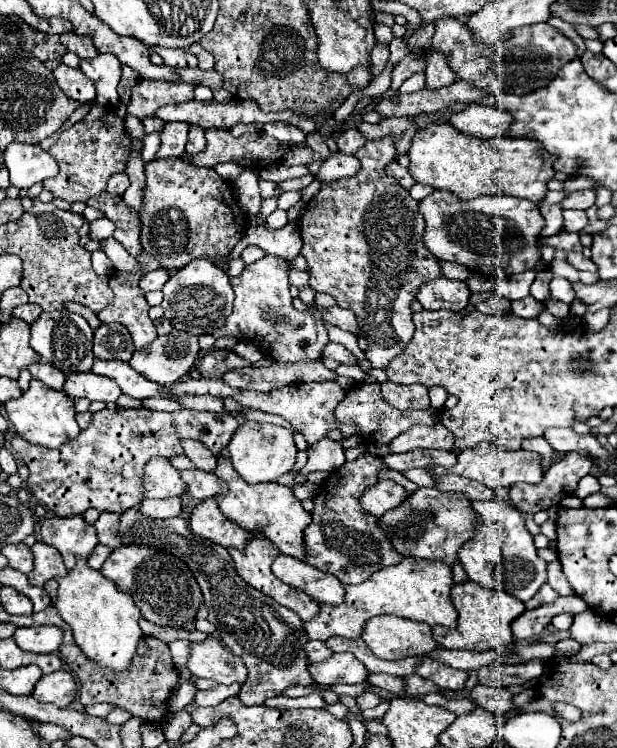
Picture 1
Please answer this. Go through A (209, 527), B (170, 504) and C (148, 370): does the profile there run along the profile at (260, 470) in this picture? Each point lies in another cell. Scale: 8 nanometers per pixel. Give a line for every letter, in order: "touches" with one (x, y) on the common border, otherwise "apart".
A: apart
B: apart
C: apart

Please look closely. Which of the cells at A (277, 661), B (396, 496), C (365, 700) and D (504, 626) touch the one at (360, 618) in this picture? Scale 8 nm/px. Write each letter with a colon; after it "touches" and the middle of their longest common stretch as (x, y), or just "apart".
A: touches (304, 632)
B: apart
C: apart
D: touches (456, 611)

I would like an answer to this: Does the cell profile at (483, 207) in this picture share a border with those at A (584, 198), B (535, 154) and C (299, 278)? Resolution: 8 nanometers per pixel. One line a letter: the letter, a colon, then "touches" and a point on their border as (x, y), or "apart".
A: apart
B: touches (486, 194)
C: apart

